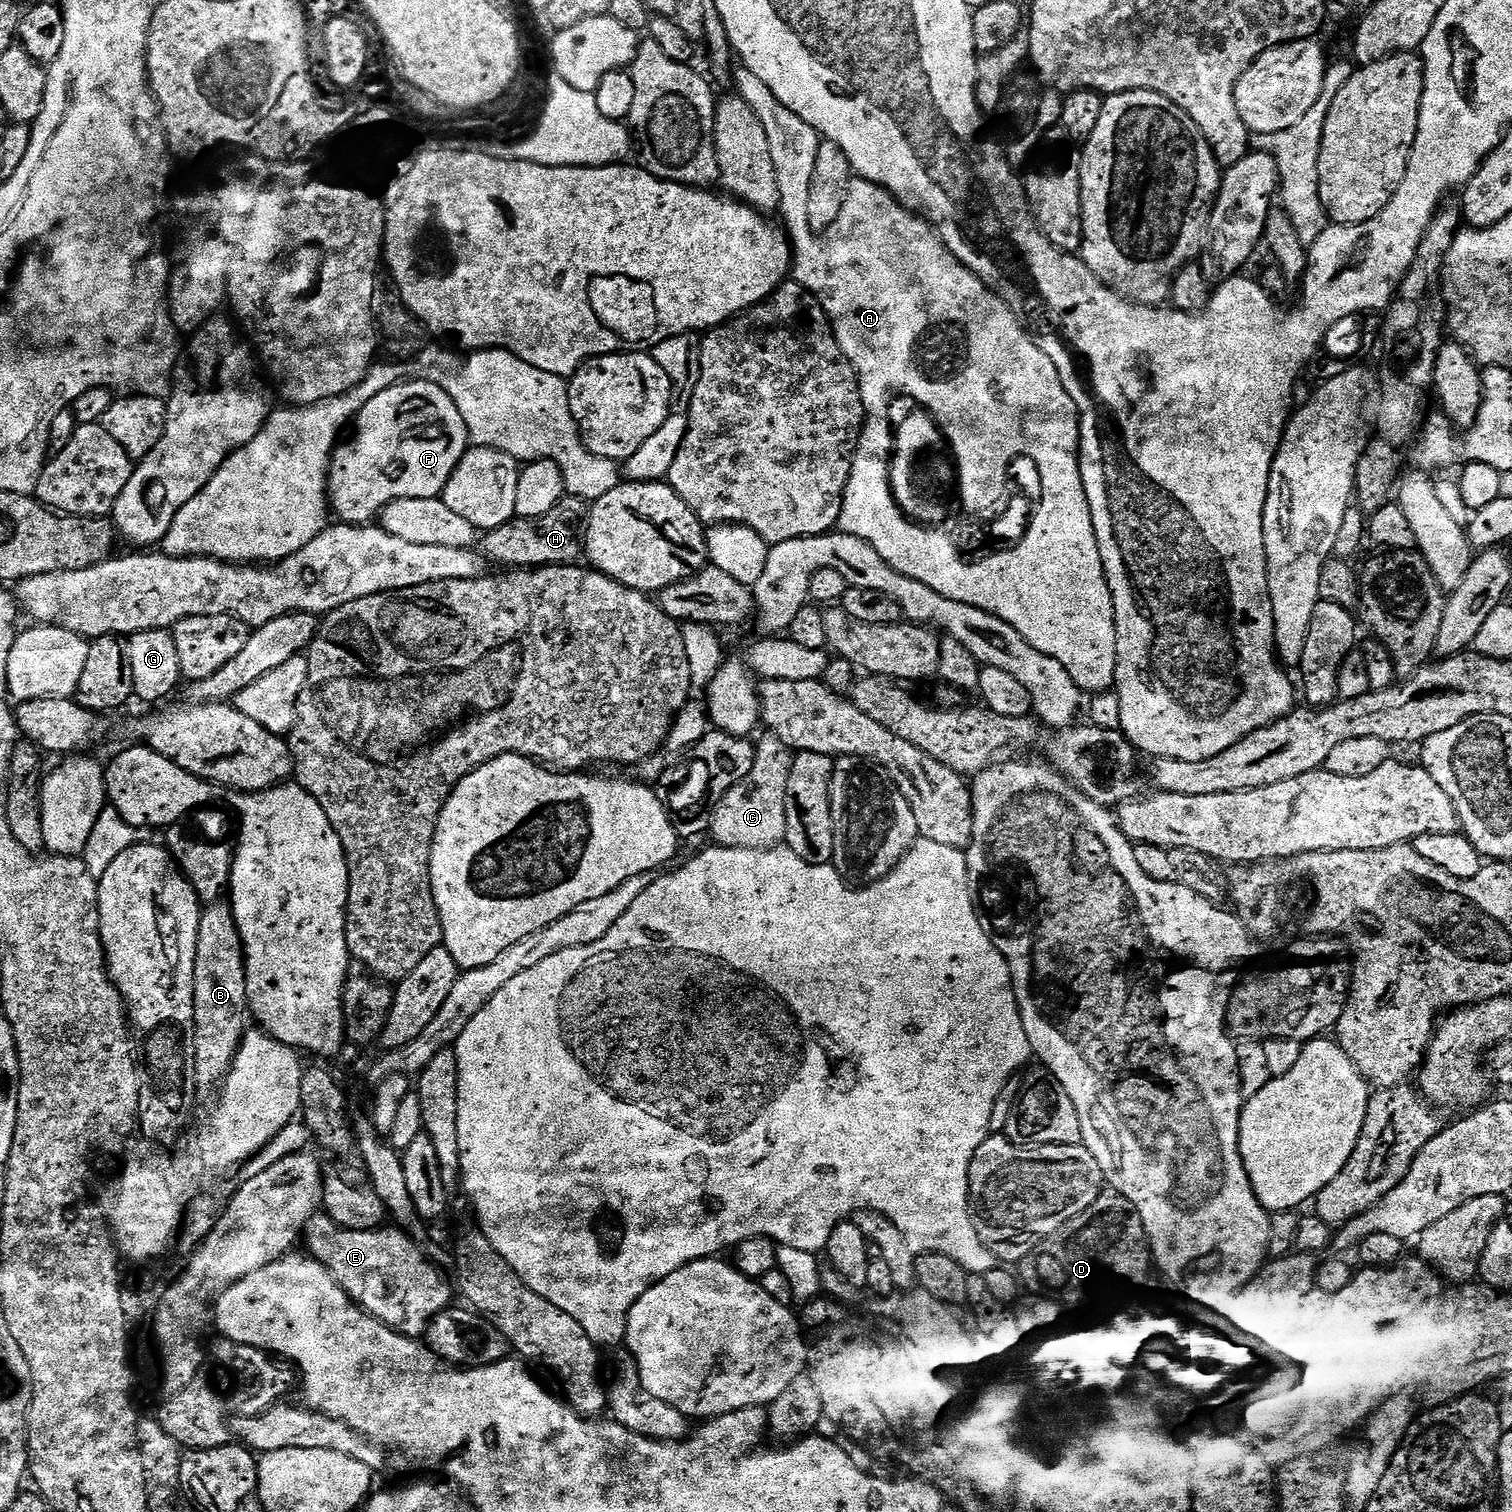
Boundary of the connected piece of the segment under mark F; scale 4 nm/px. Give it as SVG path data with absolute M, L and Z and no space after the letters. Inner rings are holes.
M405 380L390 390L382 390L378 398L370 398L354 421L356 441L337 447L328 470L330 508L346 524L371 525L390 502L402 498L437 498L443 493L450 474L470 447L468 427L454 406L454 398L425 380Z

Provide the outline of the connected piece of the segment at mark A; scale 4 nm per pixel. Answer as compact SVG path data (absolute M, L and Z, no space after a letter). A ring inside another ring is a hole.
M737 67L733 71L732 82L733 85L736 84L737 95L740 95L747 102L762 126L765 127L766 138L769 139L770 158L773 159L774 172L778 179L778 212L779 215L784 215L782 227L789 244L792 246L791 275L794 277L795 283L801 284L806 291L816 295L818 302L824 307L828 319L832 322L832 331L835 332L836 341L840 344L841 350L844 351L844 357L852 363L852 369L860 377L860 401L864 404L864 430L860 434L860 444L856 448L856 457L852 463L848 484L844 487L843 497L838 504L839 531L854 534L854 538L862 538L862 542L868 542L894 571L900 572L906 578L917 579L918 582L925 583L926 586L930 586L931 590L937 591L938 594L944 595L948 599L964 602L969 606L979 608L979 610L988 611L990 614L997 615L1003 622L1008 622L1014 630L1018 630L1019 634L1022 634L1022 638L1035 650L1041 651L1043 655L1050 655L1057 665L1061 664L1065 672L1063 675L1071 683L1079 686L1081 693L1095 694L1111 689L1116 678L1114 602L1102 566L1098 538L1094 534L1094 522L1090 514L1090 506L1086 502L1086 490L1082 486L1082 478L1080 477L1080 458L1078 455L1080 450L1080 413L1076 411L1066 386L1062 386L1062 378L1058 378L1058 370L1054 366L1054 362L1050 362L1050 358L1046 358L1046 354L1042 354L1042 350L1038 350L1038 346L1032 341L1032 337L1028 335L1024 325L1016 319L1016 315L966 265L960 264L954 258L954 254L950 254L948 247L940 241L940 236L936 233L935 228L923 216L908 211L896 197L892 196L886 189L878 187L876 183L870 183L870 181L857 176L853 177L847 188L838 219L826 231L814 233L807 224L806 205L809 203L810 183L818 148L822 141L820 134L809 123L802 121L802 118L798 118L793 111L783 106L782 102L779 102L778 98L775 97L774 92L760 78L751 74L748 68ZM884 388L904 388L904 396L907 392L912 392L911 403L923 409L944 436L952 436L952 444L956 444L956 456L960 456L960 476L964 476L964 500L967 501L967 504L972 504L972 508L980 508L980 504L992 504L992 496L996 496L996 484L999 484L1000 480L1004 480L1004 464L1008 464L1008 456L1016 456L1016 452L1032 452L1032 456L1036 456L1036 460L1040 460L1039 474L1041 474L1041 485L1046 493L1045 502L1042 504L1040 513L1036 516L1036 528L1032 528L1032 536L1028 536L1028 540L1024 540L1024 548L1020 548L1020 552L1012 552L1012 556L997 556L995 560L979 564L979 567L965 568L964 565L957 563L956 556L953 556L952 545L948 544L944 537L936 536L935 532L916 532L916 528L904 524L904 520L900 520L900 516L896 516L896 508L892 508L892 496L888 496L888 484L884 484L884 452L888 452L888 428L884 428L884 420L890 414L884 408Z

